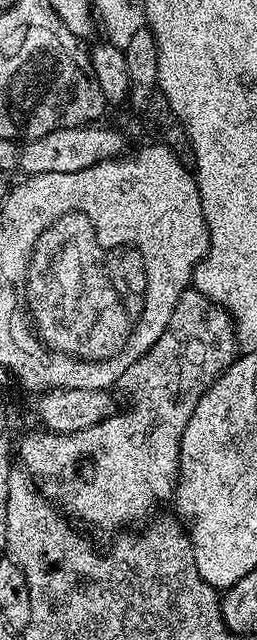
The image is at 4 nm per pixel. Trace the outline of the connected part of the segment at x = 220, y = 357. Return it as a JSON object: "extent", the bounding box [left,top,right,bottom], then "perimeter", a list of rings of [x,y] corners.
{"extent":[16,288,240,535],"perimeter":[[[188,288],[180,300],[176,300],[172,320],[168,320],[168,328],[164,328],[160,340],[156,340],[156,344],[152,344],[152,348],[148,348],[148,352],[144,352],[144,356],[118,378],[117,389],[122,389],[130,397],[126,414],[111,412],[102,422],[75,434],[30,434],[16,446],[17,457],[18,454],[22,457],[21,465],[40,487],[41,493],[75,523],[87,522],[110,535],[145,523],[145,518],[161,502],[169,503],[173,499],[174,491],[178,489],[178,457],[184,428],[188,428],[188,420],[192,420],[200,396],[204,396],[204,392],[208,392],[214,381],[234,363],[239,350],[240,339],[230,313],[220,304],[208,300],[201,290]]]}

